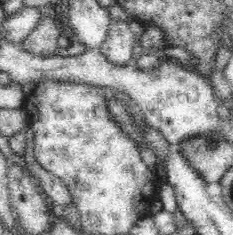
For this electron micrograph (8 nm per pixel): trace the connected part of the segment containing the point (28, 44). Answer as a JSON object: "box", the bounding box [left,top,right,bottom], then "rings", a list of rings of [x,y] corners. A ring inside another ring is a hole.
{"box":[19,17,62,57],"rings":[[[43,17],[41,22],[31,30],[31,34],[25,37],[19,47],[34,56],[49,57],[59,52],[57,38],[62,34],[61,23],[51,17]]]}

